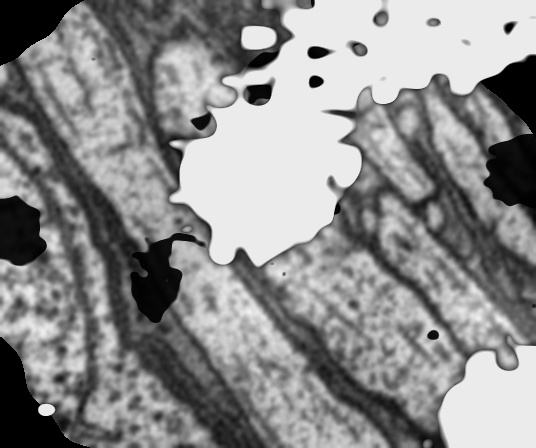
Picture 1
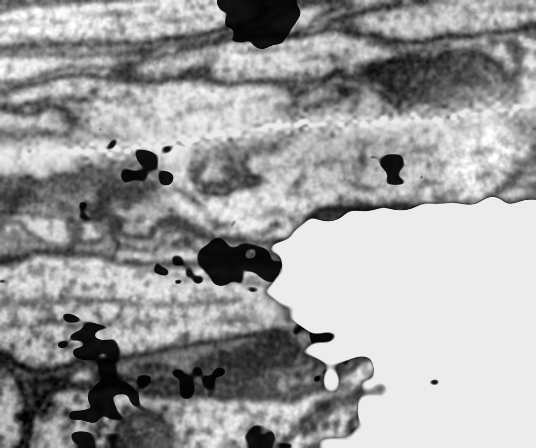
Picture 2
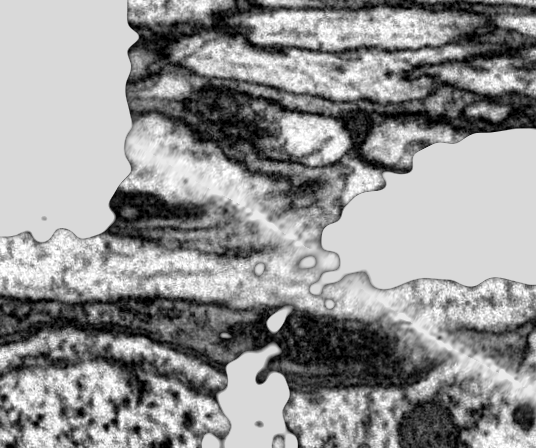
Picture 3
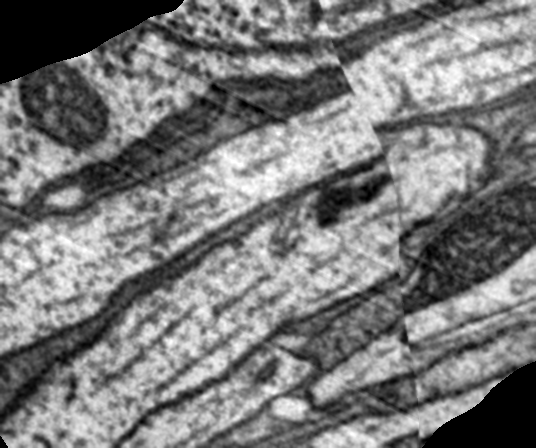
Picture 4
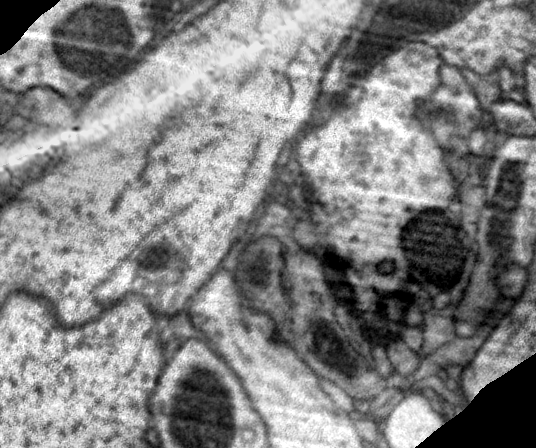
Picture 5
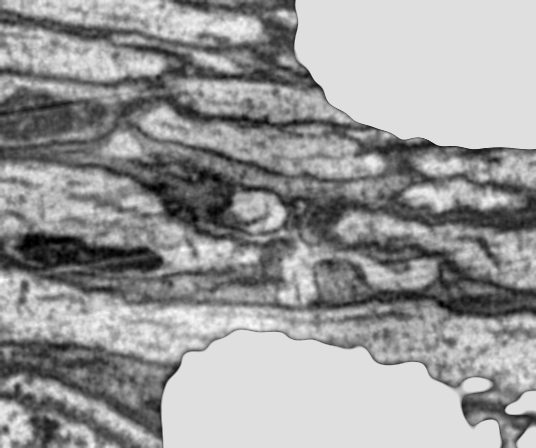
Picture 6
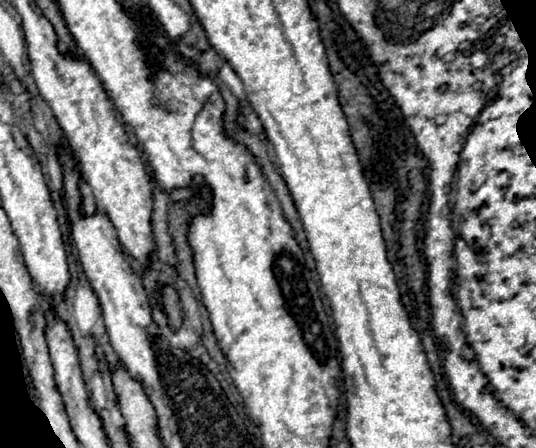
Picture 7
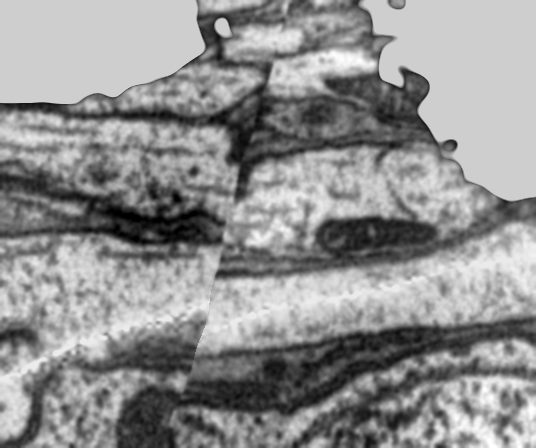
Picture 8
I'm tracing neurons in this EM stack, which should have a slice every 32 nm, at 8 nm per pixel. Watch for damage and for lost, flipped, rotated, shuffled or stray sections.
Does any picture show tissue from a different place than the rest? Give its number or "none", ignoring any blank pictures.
5

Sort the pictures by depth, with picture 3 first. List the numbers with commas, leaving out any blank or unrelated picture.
3, 6, 2, 7, 8, 1, 4

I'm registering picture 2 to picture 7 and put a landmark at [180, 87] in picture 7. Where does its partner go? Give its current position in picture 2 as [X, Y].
[115, 205]

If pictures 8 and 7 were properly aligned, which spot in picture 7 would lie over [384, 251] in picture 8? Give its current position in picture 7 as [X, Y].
[319, 305]

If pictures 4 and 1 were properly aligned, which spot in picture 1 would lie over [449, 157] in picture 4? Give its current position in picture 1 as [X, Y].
[187, 88]

